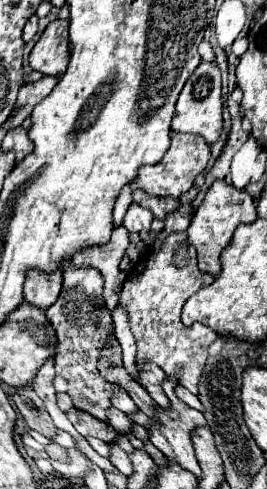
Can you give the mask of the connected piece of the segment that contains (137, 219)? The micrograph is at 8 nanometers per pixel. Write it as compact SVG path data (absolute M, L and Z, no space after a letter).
M131 203L129 209L127 209L127 213L125 213L123 227L125 227L127 231L137 231L137 233L141 233L141 231L147 231L147 229L151 227L151 221L153 221L151 211L139 207L137 203Z

